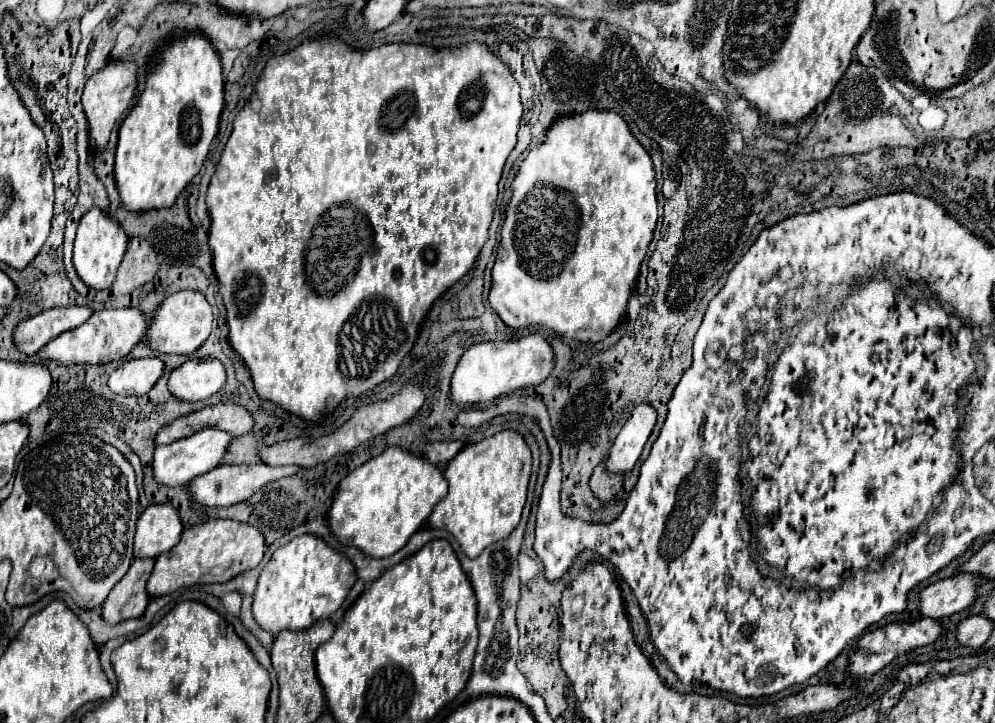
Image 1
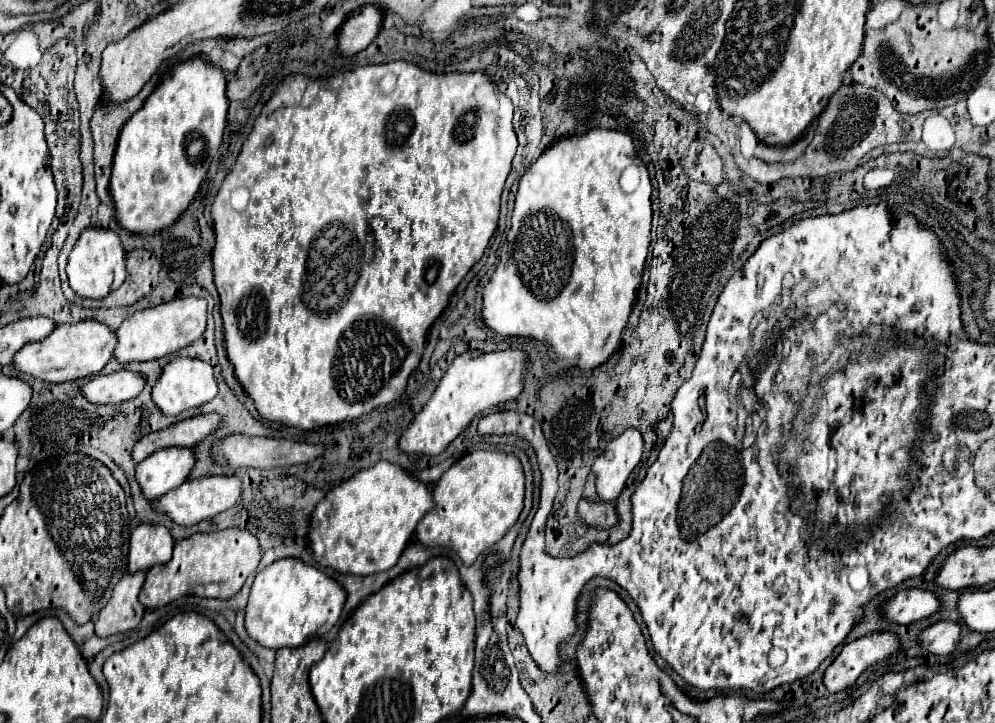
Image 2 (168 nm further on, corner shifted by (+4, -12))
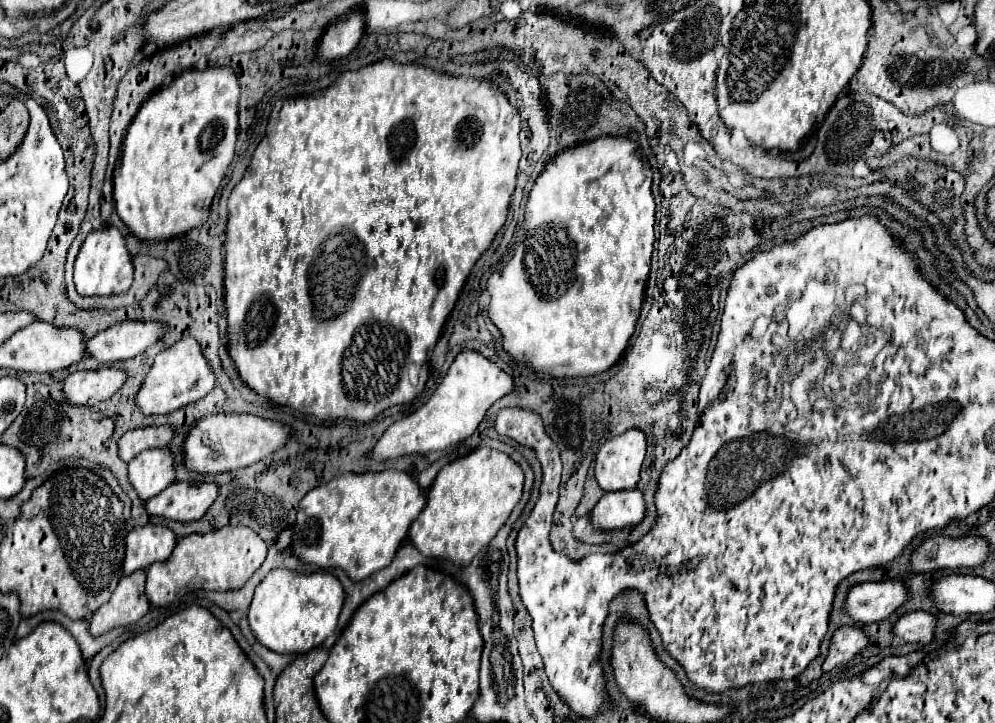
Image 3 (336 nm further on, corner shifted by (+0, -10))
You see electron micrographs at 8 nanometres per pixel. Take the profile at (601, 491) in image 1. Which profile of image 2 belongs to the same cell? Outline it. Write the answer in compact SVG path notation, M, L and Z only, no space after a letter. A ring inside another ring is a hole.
M581 500L579 502L579 518L587 526L601 526L601 528L611 528L617 524L617 514L615 514L615 504L613 502L591 502L591 500Z

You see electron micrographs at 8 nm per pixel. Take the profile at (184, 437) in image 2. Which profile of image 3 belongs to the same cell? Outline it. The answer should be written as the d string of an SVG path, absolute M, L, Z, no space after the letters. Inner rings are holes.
M147 426L147 428L133 428L125 432L119 440L119 458L129 462L141 450L147 448L165 448L173 438L173 428L169 426Z

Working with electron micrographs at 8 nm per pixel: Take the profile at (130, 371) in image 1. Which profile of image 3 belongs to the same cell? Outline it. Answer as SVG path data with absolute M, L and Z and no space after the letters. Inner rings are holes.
M115 368L83 370L69 374L63 384L63 394L71 406L93 406L111 398L125 382L125 372Z

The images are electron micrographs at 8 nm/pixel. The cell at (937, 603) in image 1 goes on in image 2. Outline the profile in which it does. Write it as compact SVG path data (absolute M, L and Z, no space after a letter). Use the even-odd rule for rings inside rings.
M911 588L911 590L901 590L899 594L895 594L885 604L883 610L891 622L911 624L937 614L939 608L941 608L941 602L935 592Z

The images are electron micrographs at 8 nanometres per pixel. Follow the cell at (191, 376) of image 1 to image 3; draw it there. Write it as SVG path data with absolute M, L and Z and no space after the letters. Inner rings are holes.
M187 336L155 356L155 364L151 366L147 378L143 380L143 384L139 388L139 396L135 396L135 402L139 404L139 410L147 416L169 414L177 408L183 408L191 402L201 400L205 394L209 394L215 386L213 378L215 378L215 374L207 362L207 358L203 356L199 342L191 336Z

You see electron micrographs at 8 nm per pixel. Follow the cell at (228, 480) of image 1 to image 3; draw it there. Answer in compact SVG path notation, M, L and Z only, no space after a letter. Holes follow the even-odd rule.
M173 482L161 494L145 502L145 510L151 516L161 516L167 520L193 522L199 520L217 498L217 484L189 484Z

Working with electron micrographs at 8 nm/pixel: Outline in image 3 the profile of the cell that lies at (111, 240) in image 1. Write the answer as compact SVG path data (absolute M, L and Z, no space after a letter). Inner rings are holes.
M115 226L91 232L83 242L75 260L75 286L81 296L115 296L129 290L133 282L133 262L125 248L125 240Z

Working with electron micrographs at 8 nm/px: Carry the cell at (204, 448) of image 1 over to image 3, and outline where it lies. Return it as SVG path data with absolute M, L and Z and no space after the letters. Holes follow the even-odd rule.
M167 448L143 450L127 464L127 472L131 486L141 496L141 500L149 500L175 480L173 456Z

